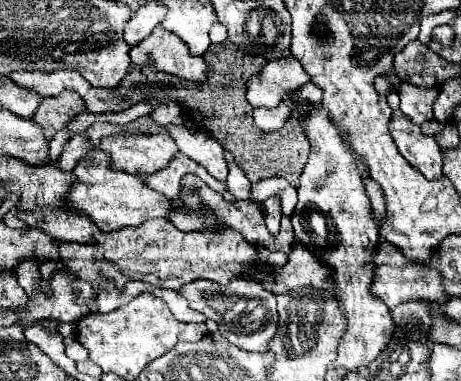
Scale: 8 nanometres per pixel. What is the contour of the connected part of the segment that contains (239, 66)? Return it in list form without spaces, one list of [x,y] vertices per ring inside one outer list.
[[[229,40],[221,44],[211,44],[204,55],[210,71],[206,73],[206,81],[186,81],[178,75],[154,71],[154,69],[140,69],[134,65],[130,73],[122,79],[122,85],[118,85],[112,93],[120,99],[136,103],[148,103],[152,107],[158,107],[162,103],[180,105],[190,121],[200,131],[210,131],[210,135],[234,155],[236,165],[244,171],[244,175],[254,183],[268,177],[284,177],[294,187],[298,187],[298,177],[308,161],[310,155],[310,141],[306,137],[306,129],[302,125],[302,117],[314,109],[314,103],[310,101],[298,101],[298,91],[286,93],[286,101],[292,101],[290,117],[286,119],[284,127],[278,131],[262,131],[256,127],[252,117],[252,105],[246,99],[246,81],[262,71],[262,67],[268,63],[262,55],[248,55],[239,50]]]

